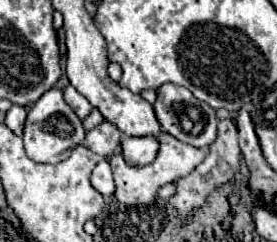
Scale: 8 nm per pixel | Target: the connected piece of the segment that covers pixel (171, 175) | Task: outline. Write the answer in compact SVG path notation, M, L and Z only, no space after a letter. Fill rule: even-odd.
M167 131L159 133L159 153L155 157L155 161L145 165L145 167L131 167L125 163L123 155L121 153L115 153L109 163L111 163L111 169L113 169L113 177L115 177L115 185L117 185L117 191L115 191L115 197L119 203L123 205L149 205L155 201L157 197L157 189L165 183L171 183L171 181L177 181L185 175L189 175L201 161L205 159L205 153L193 145L187 145L187 143L181 143L179 139L175 139L173 135L169 135Z

